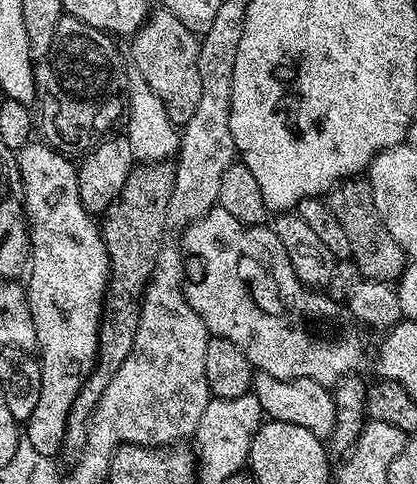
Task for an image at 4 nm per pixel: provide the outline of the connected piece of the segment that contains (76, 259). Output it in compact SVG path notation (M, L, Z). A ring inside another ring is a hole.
M44 140L26 143L16 154L20 180L24 183L24 212L28 224L30 265L26 270L26 289L30 312L34 316L34 328L38 332L36 350L42 371L42 392L38 405L26 423L26 433L35 451L55 459L61 453L68 413L96 364L98 332L104 312L104 299L108 289L108 253L101 227L97 219L84 209L78 192L77 163L69 155L53 150Z

